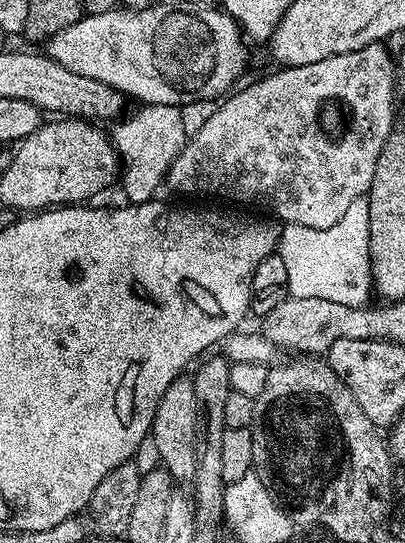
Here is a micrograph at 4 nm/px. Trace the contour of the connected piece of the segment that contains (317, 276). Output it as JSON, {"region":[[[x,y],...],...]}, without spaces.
{"region":[[[367,197],[354,200],[350,208],[346,208],[346,216],[338,220],[330,228],[306,228],[305,226],[285,225],[280,232],[280,245],[278,252],[286,264],[286,280],[288,292],[293,298],[313,298],[314,300],[330,300],[333,298],[337,304],[350,304],[363,306],[373,297],[372,265],[368,257],[368,237],[370,236],[370,212],[368,211]]]}

